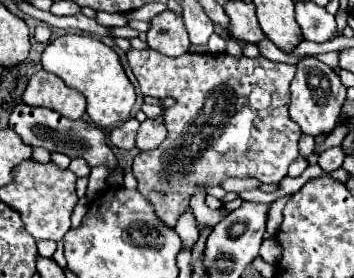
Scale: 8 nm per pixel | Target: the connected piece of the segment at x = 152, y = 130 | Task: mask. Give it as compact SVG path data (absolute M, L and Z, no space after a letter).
M156 117L156 121L146 119L140 129L138 129L138 137L136 137L136 147L146 151L146 149L156 149L166 137L166 129L164 129L164 117Z

